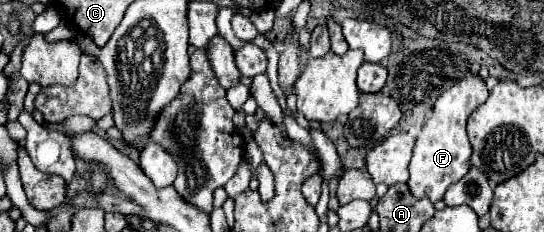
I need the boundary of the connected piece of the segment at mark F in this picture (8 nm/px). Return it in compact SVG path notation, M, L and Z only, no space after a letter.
M467 70L461 80L457 80L449 90L445 90L433 106L433 116L425 122L423 132L417 136L413 158L409 164L409 188L417 198L427 196L431 202L443 198L449 184L461 180L471 168L471 144L467 138L467 118L489 98L489 88L479 72Z

